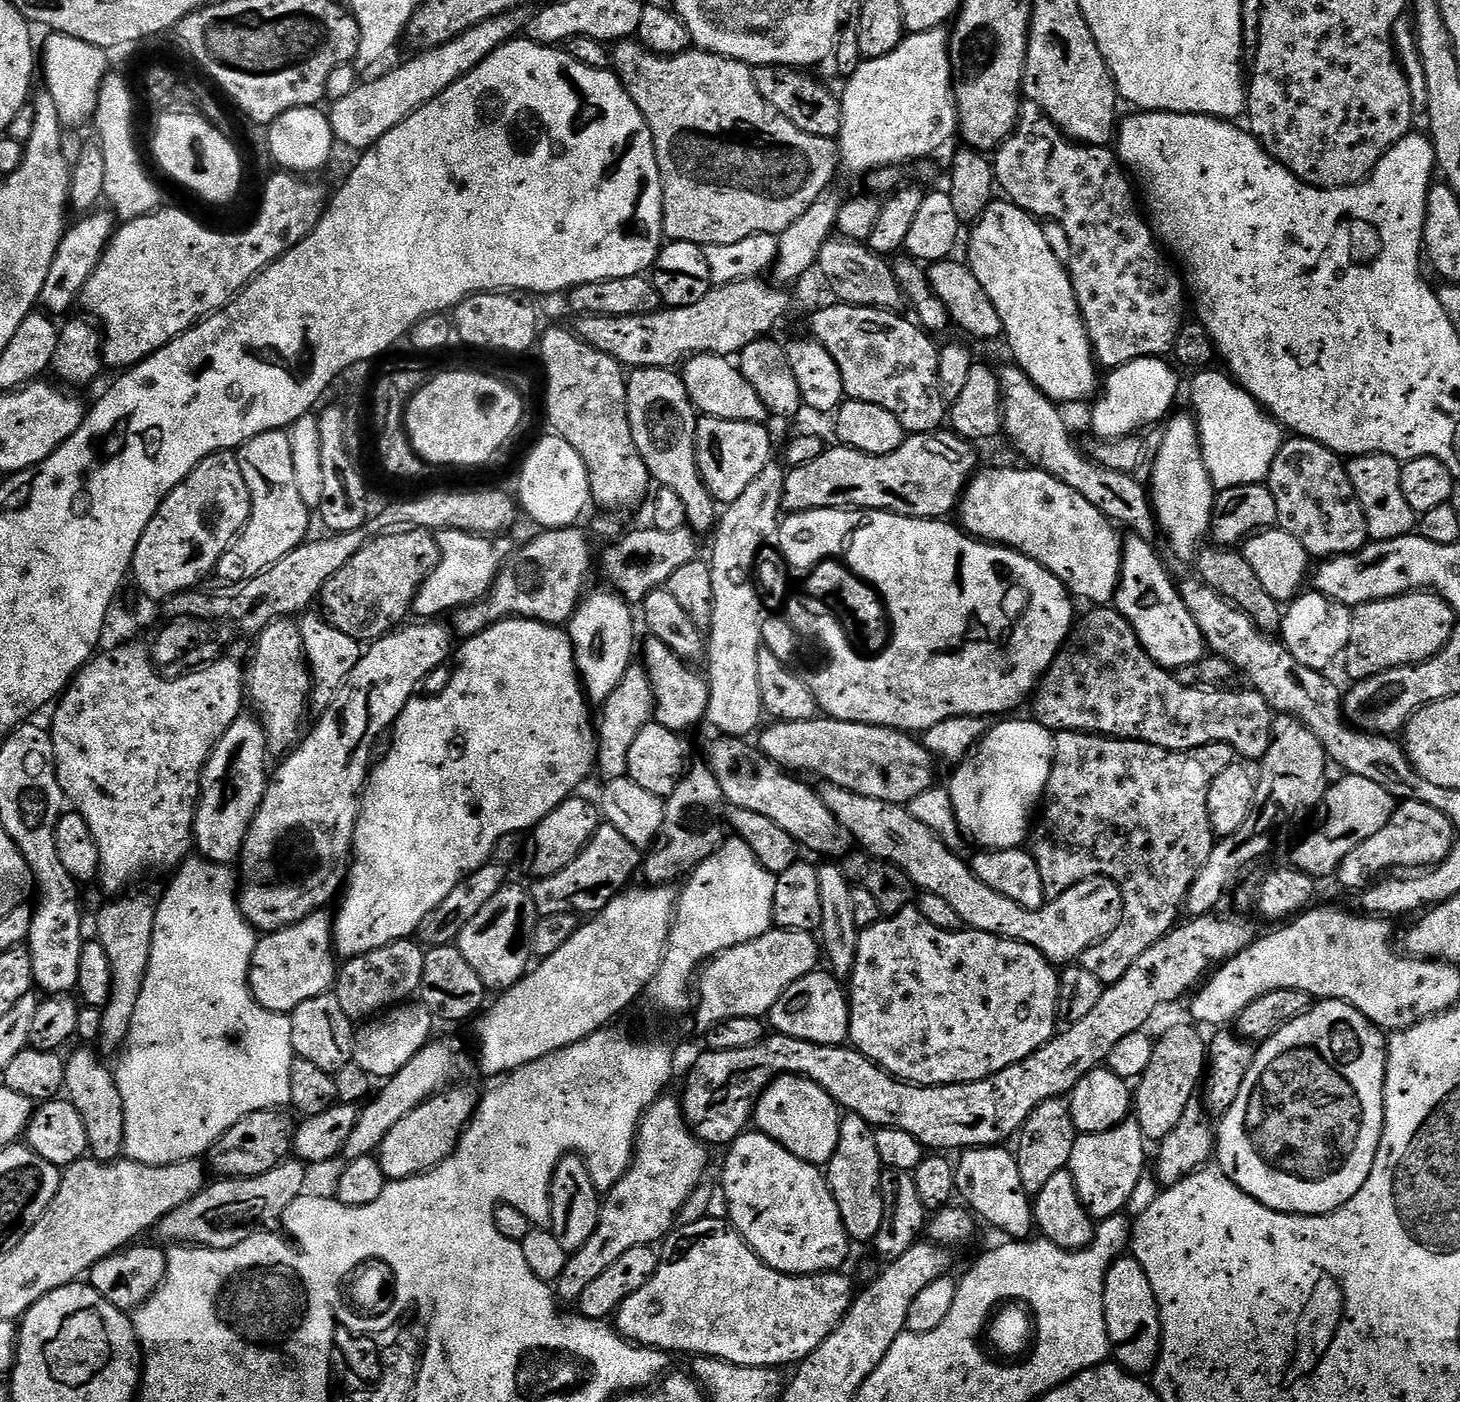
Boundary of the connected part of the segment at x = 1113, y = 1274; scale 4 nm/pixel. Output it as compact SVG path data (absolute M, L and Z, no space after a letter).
M1130 1254L1121 1255L1104 1279L1104 1317L1110 1356L1125 1372L1148 1374L1160 1357L1160 1311L1146 1270Z

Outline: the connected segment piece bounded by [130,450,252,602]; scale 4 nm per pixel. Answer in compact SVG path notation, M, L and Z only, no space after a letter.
M225 450L205 458L170 495L164 497L134 550L130 576L131 579L136 579L136 584L140 587L139 595L167 602L179 592L195 589L199 585L196 583L212 567L213 571L225 559L226 553L233 547L234 541L248 523L251 512L252 500L248 497L248 487L242 478L240 463L236 461L235 455Z

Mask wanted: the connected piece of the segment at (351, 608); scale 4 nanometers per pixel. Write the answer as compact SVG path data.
M427 528L393 530L385 532L379 538L369 539L368 544L362 546L362 550L358 550L320 591L318 604L324 607L324 619L338 630L342 630L342 634L350 634L350 638L361 642L371 642L387 636L409 619L407 616L412 612L412 603L420 584L426 582L428 575L436 569L441 555L435 535Z

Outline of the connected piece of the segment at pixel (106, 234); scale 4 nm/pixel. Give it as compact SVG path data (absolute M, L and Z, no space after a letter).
M93 210L81 215L80 220L71 225L65 231L62 242L58 246L58 254L54 254L54 262L50 262L50 274L46 274L46 286L42 286L42 294L38 301L39 307L45 313L60 318L72 308L72 303L81 299L86 282L90 274L99 266L100 259L108 244L112 240L112 234L118 227L118 220L111 211Z

